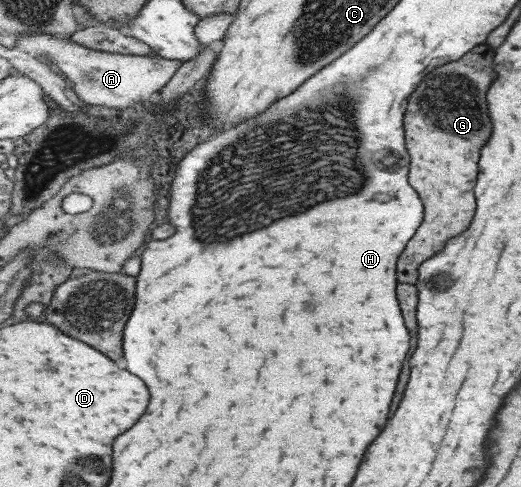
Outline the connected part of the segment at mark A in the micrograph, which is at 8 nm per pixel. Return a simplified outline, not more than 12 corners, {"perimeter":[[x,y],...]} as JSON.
{"perimeter":[[20,34],[90,106],[134,108],[184,64]]}

